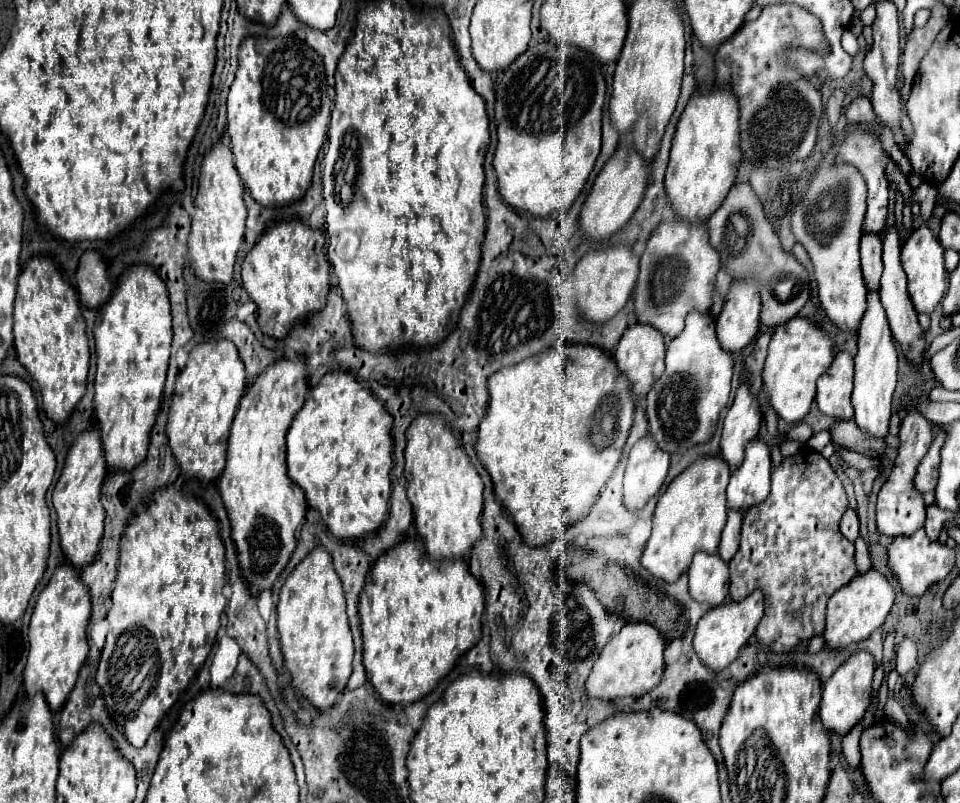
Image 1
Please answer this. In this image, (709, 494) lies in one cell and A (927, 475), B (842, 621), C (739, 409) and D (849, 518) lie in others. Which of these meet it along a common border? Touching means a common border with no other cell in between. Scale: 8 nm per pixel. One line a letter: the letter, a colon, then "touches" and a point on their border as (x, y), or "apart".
A: apart
B: apart
C: touches (725, 461)
D: apart

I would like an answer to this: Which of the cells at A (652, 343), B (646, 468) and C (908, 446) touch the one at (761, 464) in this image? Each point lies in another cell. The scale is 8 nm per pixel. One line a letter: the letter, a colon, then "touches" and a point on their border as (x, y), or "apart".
A: apart
B: apart
C: apart

